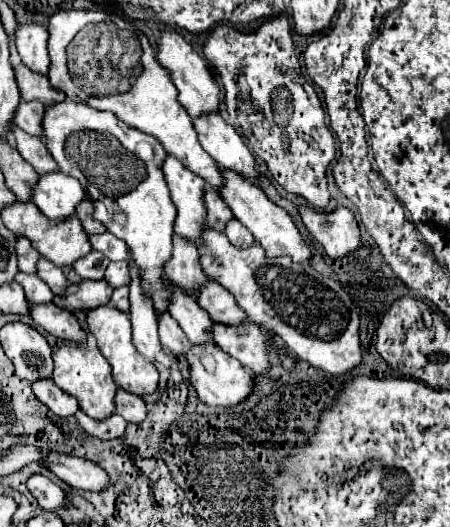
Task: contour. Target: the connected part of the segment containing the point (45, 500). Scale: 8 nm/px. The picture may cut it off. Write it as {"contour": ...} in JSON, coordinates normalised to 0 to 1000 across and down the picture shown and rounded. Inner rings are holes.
{"contour":[[[71,901],[62,909],[62,928],[84,947],[93,970],[129,970],[133,962],[151,962],[147,935],[124,917],[93,901]]]}

